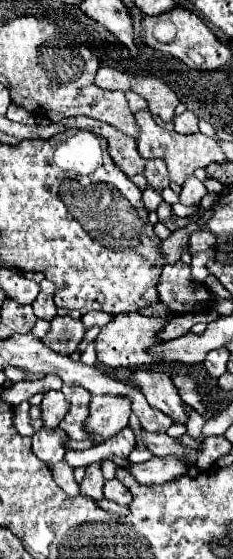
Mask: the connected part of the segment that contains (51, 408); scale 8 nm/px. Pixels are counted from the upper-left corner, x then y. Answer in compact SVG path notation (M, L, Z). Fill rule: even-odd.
M49 391L43 397L41 403L41 419L43 419L43 427L45 429L57 429L61 419L65 417L65 411L69 409L69 403L65 401L63 393L59 391Z

